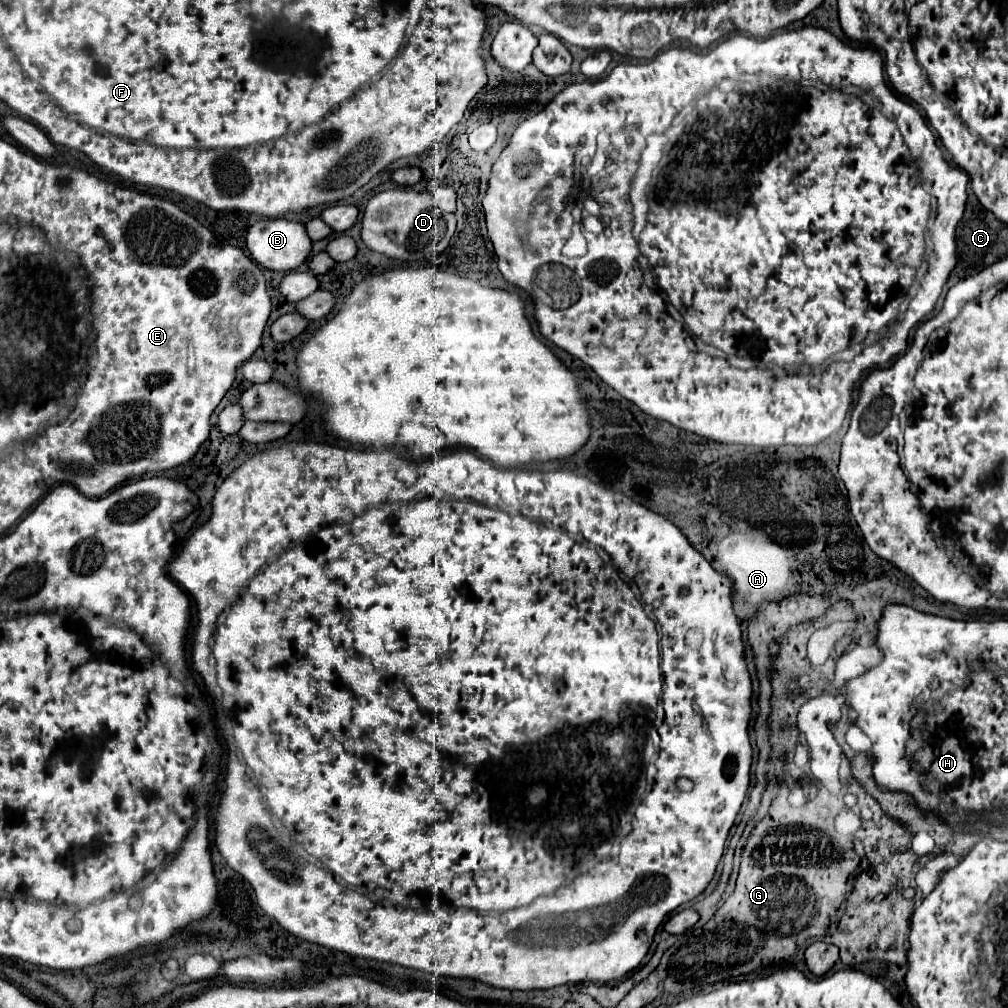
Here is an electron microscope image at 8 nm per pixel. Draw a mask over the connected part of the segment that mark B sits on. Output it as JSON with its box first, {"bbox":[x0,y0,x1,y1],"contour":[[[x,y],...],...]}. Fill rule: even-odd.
{"bbox":[247,218,311,270],"contour":[[[267,218],[267,220],[259,220],[255,222],[249,232],[247,232],[247,248],[253,256],[253,260],[269,270],[295,270],[299,268],[309,252],[311,252],[311,240],[305,232],[305,226],[301,222],[291,222],[285,218]]]}

